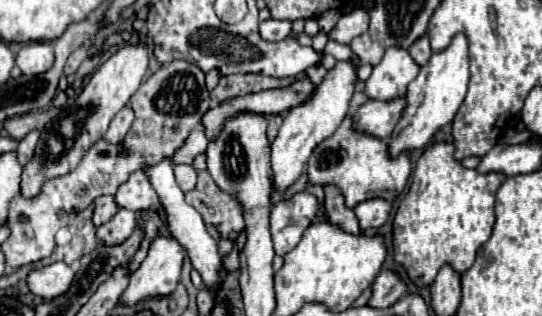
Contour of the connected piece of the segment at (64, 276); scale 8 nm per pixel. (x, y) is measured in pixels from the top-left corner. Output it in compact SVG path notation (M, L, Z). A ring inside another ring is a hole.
M54 262L50 266L32 270L28 274L28 288L36 296L52 300L52 298L68 292L72 280L74 280L72 268L64 262Z

